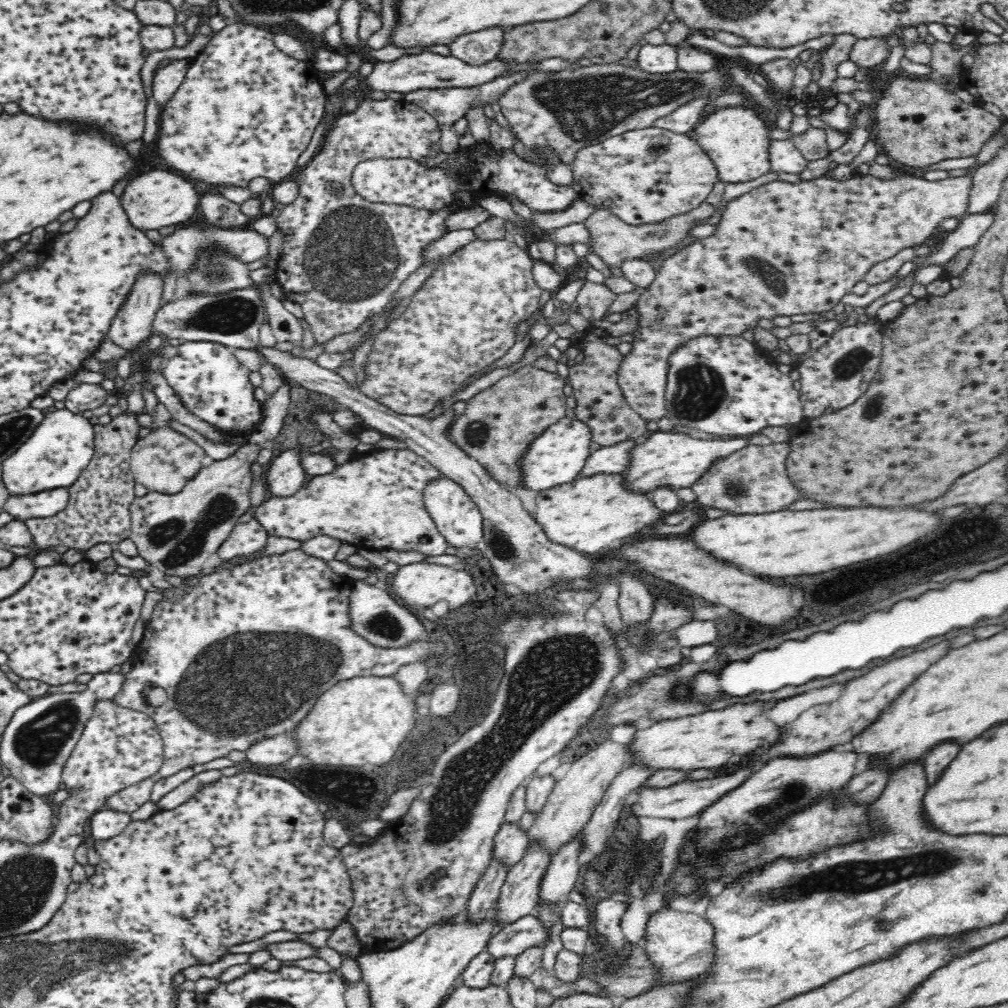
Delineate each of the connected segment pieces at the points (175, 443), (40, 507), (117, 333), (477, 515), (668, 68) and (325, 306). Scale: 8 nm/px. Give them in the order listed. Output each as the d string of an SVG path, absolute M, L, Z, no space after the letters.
M160 426L150 428L147 436L137 440L133 446L129 467L136 483L143 484L149 491L171 495L181 491L209 461L204 449L197 443L171 427Z
M59 488L54 490L42 491L34 494L14 494L10 495L4 503L5 512L12 515L13 520L28 521L30 518L50 518L66 509L68 504L68 489Z
M143 271L137 280L132 284L130 292L122 307L118 310L116 317L112 318L110 328L107 332L107 339L114 344L125 348L127 353L136 349L144 340L153 335L152 320L160 309L160 301L163 299L164 277L158 275L156 271Z
M434 479L424 491L424 502L430 517L436 523L438 531L446 539L447 546L469 548L478 553L478 542L483 537L483 517L470 495L452 479Z
M652 43L642 45L635 64L650 74L668 74L679 70L677 48L665 43L655 46Z
M364 99L359 100L358 108L356 111L338 116L334 123L324 133L323 144L320 146L319 152L313 156L312 160L301 170L293 176L293 180L298 183L299 193L298 198L292 204L281 207L280 214L276 216L278 227L284 231L284 254L280 258L276 266L276 281L282 285L288 294L288 301L300 304L302 311L304 311L305 321L310 325L310 330L314 335L315 342L326 342L333 336L341 335L342 333L354 332L360 328L368 318L380 313L390 302L390 297L418 268L423 266L424 252L428 246L436 244L438 239L444 238L446 234L450 234L450 230L446 227L445 222L448 216L460 210L459 203L454 206L444 206L438 210L426 210L425 208L416 208L415 206L406 206L400 204L386 204L378 202L370 202L369 200L358 197L357 190L353 187L351 176L354 167L359 162L364 162L370 159L395 159L395 158L408 158L414 159L418 163L422 163L424 158L433 158L441 150L441 126L438 124L436 118L429 112L426 112L421 106L408 102L406 100L396 101L393 99L375 100Z

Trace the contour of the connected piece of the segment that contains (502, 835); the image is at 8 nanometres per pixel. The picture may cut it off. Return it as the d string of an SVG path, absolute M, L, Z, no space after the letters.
M503 823L495 836L493 858L510 872L525 855L526 831L520 830L516 823Z

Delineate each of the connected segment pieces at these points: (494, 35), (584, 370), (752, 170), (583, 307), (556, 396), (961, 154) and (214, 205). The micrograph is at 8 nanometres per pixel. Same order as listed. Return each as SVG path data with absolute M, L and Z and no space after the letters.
M488 28L482 32L459 36L449 44L451 55L472 66L492 62L502 48L505 32L502 28Z
M590 326L588 332L577 337L576 343L582 348L582 362L572 366L564 372L570 379L572 397L575 399L575 408L572 414L578 421L590 427L590 437L601 447L618 444L622 441L639 442L649 433L647 422L627 403L623 390L618 383L618 372L622 368L624 356L616 345L606 343L610 334L604 329Z
M747 105L716 108L692 130L692 137L714 161L720 181L748 182L772 172L770 162L771 129L766 121Z
M586 282L579 291L576 303L580 307L580 315L592 323L602 319L617 297L618 295L604 283Z
M534 365L520 368L469 400L464 414L446 430L449 439L478 459L500 484L516 488L520 484L520 456L535 438L567 414L563 380L564 374L550 374Z
M897 76L876 102L877 127L874 139L878 139L881 149L889 158L912 168L926 168L930 164L953 159L957 163L966 157L976 157L981 148L1001 130L1002 122L981 105L964 103L956 93L948 93L946 88L930 79L912 79L912 76Z
M204 195L200 199L199 210L202 210L204 218L210 224L226 226L228 229L233 226L242 226L242 224L249 226L254 221L254 218L246 216L240 210L239 204L220 195Z

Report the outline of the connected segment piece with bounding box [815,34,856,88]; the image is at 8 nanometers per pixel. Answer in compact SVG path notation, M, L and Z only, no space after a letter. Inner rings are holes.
M852 34L836 35L832 45L818 52L815 64L820 68L820 88L831 88L832 82L838 77L838 66L841 62L848 60L848 52L856 38Z

